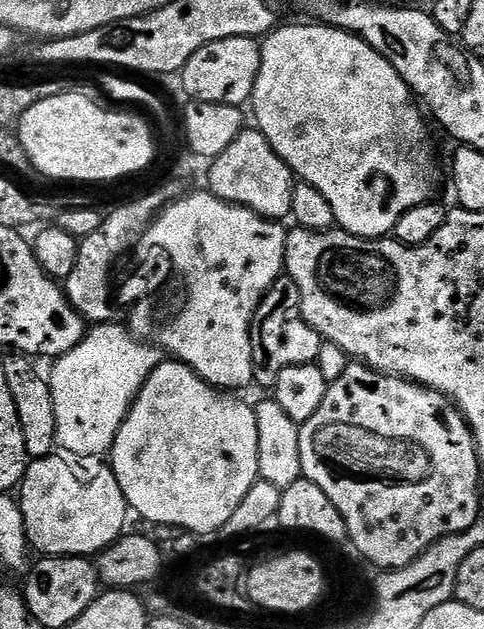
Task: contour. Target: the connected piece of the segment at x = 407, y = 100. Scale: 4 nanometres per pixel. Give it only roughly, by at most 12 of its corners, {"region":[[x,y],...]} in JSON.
{"region":[[356,33],[261,41],[259,132],[335,224],[383,239],[439,165]]}

